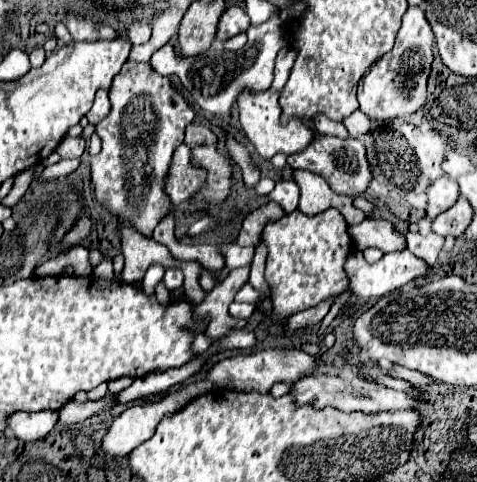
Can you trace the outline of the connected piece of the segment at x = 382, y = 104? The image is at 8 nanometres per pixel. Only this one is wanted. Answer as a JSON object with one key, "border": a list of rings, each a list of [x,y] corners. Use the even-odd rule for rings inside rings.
{"border":[[[409,7],[403,15],[403,23],[399,27],[395,47],[379,57],[369,73],[363,77],[357,97],[363,113],[369,119],[395,119],[401,115],[411,115],[425,105],[427,99],[427,77],[433,63],[433,33],[427,25],[425,13],[421,7]]]}

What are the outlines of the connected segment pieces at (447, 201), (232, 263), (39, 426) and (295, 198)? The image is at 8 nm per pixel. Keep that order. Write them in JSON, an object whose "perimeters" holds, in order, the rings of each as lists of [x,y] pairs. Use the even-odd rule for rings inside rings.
{"perimeters":[[[[439,177],[439,181],[433,181],[427,189],[427,215],[437,217],[445,209],[449,209],[455,203],[455,197],[459,197],[459,185],[457,181],[449,177]]],[[[223,243],[219,245],[219,253],[225,257],[227,269],[237,269],[249,265],[253,261],[253,249],[243,249],[237,243]]],[[[39,411],[39,413],[13,413],[9,417],[9,433],[21,441],[39,441],[43,439],[59,419],[59,411]]],[[[279,181],[275,185],[275,189],[269,193],[269,199],[277,201],[285,215],[293,213],[297,209],[297,203],[299,203],[299,187],[295,181]]]]}

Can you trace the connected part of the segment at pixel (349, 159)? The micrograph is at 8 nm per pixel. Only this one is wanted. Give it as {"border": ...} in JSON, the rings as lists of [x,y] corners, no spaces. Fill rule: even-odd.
{"border":[[[317,133],[315,139],[303,151],[289,155],[287,163],[293,169],[307,169],[311,173],[321,175],[335,193],[341,193],[341,195],[347,195],[347,197],[355,197],[355,195],[365,193],[365,189],[371,181],[371,173],[369,173],[369,165],[367,165],[367,159],[365,159],[363,143],[353,139],[353,137],[339,139],[339,137],[329,137],[329,135],[319,135]]]}

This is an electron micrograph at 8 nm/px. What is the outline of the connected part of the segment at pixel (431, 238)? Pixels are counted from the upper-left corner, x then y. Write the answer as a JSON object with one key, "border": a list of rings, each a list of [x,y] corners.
{"border":[[[433,231],[427,233],[427,235],[407,233],[407,249],[409,249],[415,257],[427,261],[429,267],[435,265],[437,255],[439,255],[439,251],[441,251],[441,247],[443,247],[443,241],[445,241],[445,239],[443,239],[441,235],[437,235],[437,233],[433,233]]]}

